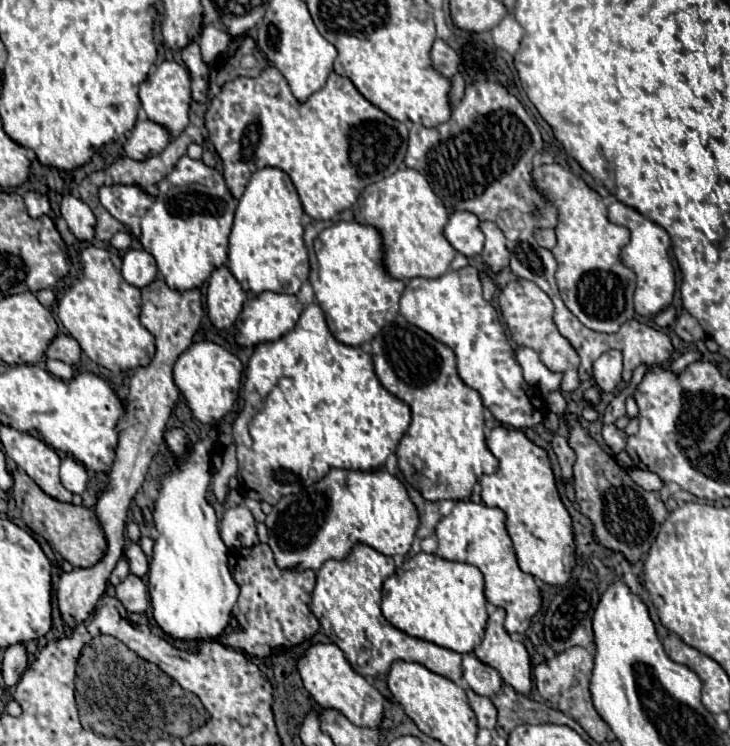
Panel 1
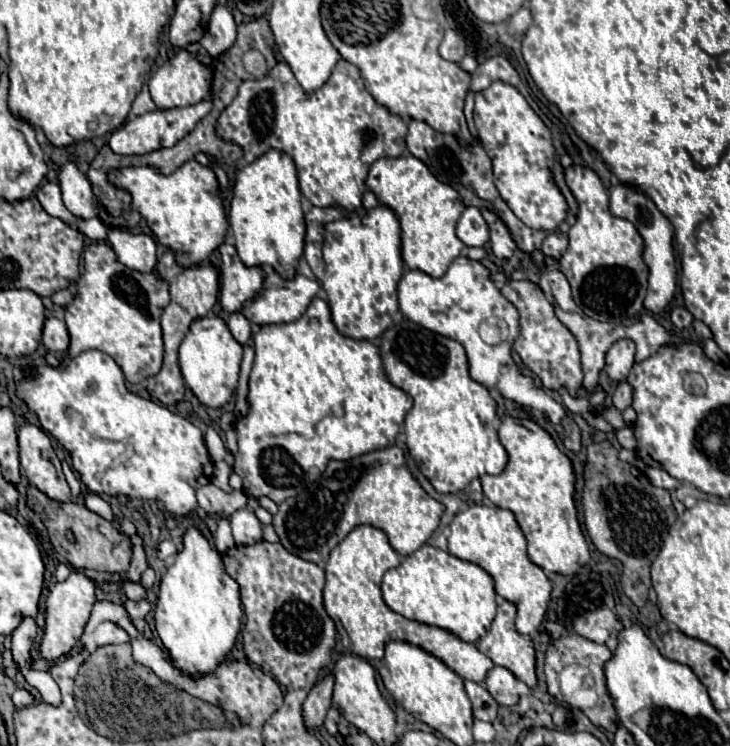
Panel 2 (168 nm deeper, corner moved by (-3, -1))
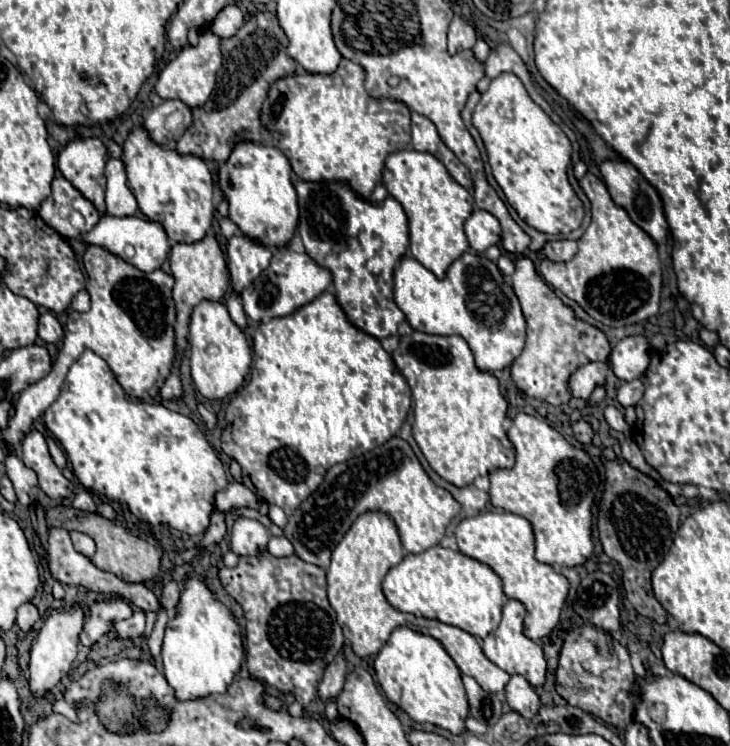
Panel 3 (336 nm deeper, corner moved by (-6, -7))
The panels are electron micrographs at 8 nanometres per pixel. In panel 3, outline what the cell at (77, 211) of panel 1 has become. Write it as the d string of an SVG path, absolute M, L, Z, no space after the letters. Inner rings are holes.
M79 137L69 141L57 157L59 171L73 183L93 205L105 213L105 163L107 147L101 139Z

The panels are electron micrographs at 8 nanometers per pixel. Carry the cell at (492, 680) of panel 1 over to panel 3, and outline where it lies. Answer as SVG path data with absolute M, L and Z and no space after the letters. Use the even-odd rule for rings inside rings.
M523 675L511 677L511 681L505 687L505 695L507 695L511 709L515 709L517 713L521 713L527 719L535 717L541 707L541 699L539 699L535 687L531 687L531 683Z

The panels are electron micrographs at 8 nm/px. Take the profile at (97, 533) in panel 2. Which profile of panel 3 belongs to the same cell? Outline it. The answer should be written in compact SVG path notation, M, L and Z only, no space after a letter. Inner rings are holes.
M57 505L57 507L47 511L47 525L49 527L73 529L73 531L81 531L81 533L89 535L97 543L97 553L91 559L93 565L99 567L101 571L109 571L109 573L117 575L119 579L123 579L127 583L153 581L157 577L157 573L159 573L161 555L163 555L161 545L155 541L155 547L153 547L145 539L131 535L125 527L113 525L109 519L101 517L99 513L87 513L87 511L79 511L79 509L73 509L73 507Z

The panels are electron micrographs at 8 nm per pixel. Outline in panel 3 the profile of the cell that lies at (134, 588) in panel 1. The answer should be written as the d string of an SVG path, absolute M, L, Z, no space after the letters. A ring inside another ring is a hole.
M135 609L135 613L129 619L119 621L115 625L115 631L109 631L109 635L115 639L137 639L141 637L143 631L145 631L145 613L141 609Z

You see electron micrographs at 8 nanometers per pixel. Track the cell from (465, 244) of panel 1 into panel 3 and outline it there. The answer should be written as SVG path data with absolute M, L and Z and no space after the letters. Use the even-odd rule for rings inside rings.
M475 209L465 221L465 235L469 239L471 249L481 253L501 241L501 225L491 213Z

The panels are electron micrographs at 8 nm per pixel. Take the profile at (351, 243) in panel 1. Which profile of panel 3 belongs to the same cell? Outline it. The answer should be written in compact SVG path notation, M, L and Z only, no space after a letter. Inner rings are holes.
M295 179L293 185L299 203L297 231L309 257L313 257L321 267L333 273L335 297L347 313L349 321L377 339L397 335L397 327L401 321L405 321L405 315L393 299L393 271L409 247L407 215L401 203L391 195L387 195L381 203L371 203L369 199L355 195L355 191L347 187L347 183L307 183L303 179Z

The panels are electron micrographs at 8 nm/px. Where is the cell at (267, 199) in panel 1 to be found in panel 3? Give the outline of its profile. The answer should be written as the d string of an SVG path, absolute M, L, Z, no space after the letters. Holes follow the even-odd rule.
M239 143L229 159L219 163L219 187L229 203L229 219L249 237L265 245L285 245L299 219L297 193L291 183L291 165L277 147L259 143Z

